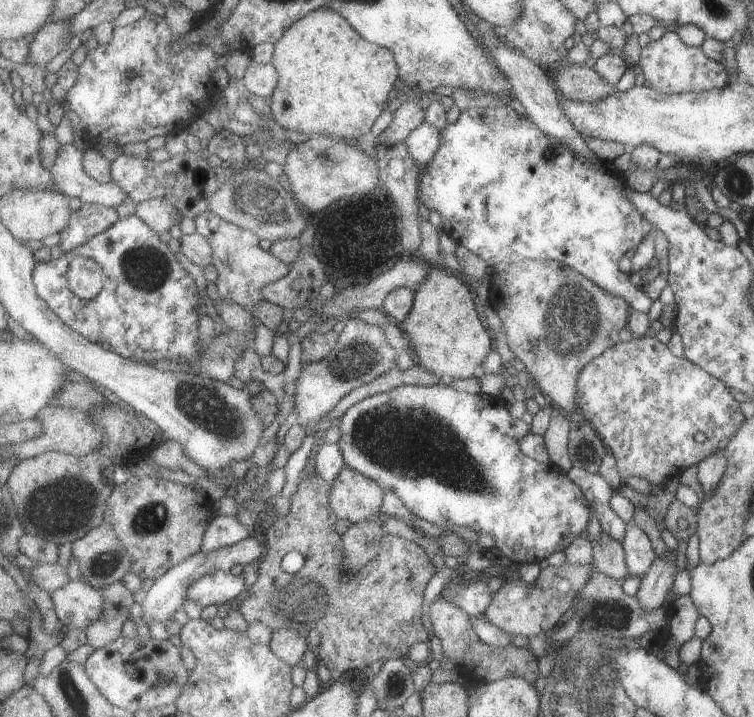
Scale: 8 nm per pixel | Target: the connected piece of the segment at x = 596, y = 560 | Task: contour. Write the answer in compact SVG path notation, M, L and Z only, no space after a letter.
M604 532L592 543L592 565L618 582L628 577L623 547Z

